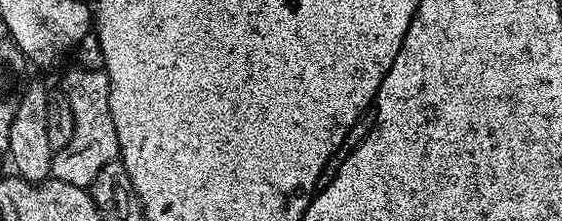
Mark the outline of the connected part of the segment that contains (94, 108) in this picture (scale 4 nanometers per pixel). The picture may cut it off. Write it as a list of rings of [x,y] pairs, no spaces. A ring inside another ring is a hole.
[[[73,68],[67,71],[61,88],[72,107],[74,130],[68,147],[57,150],[51,156],[50,177],[55,181],[72,183],[84,189],[93,186],[98,181],[102,168],[118,157],[118,140],[116,139],[116,123],[112,123],[110,80],[106,70]]]

